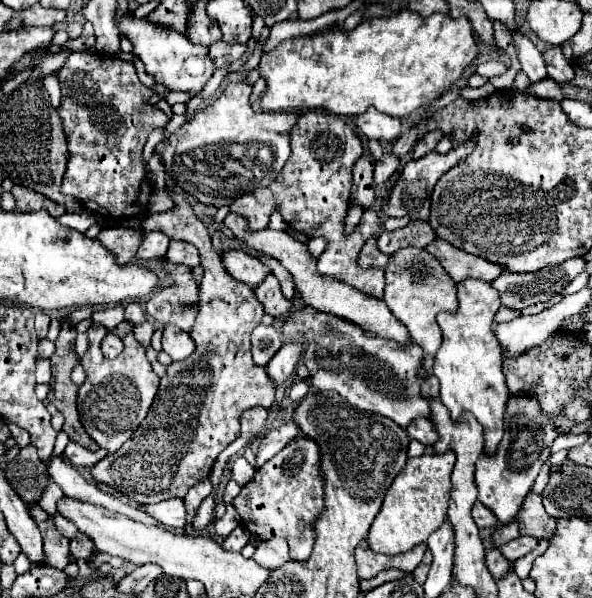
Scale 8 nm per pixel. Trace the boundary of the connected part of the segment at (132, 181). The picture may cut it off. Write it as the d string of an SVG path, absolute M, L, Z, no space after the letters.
M71 53L67 63L59 71L61 81L61 105L57 109L63 119L63 131L69 147L67 171L63 175L61 193L79 199L89 211L101 217L139 217L147 213L147 201L151 195L151 185L147 183L145 165L141 161L143 147L153 129L167 125L167 115L157 107L149 105L153 89L145 87L133 63L119 61L111 55L99 53Z

